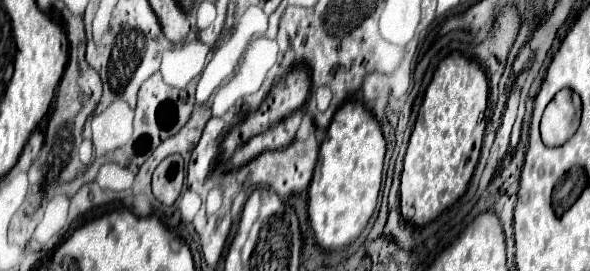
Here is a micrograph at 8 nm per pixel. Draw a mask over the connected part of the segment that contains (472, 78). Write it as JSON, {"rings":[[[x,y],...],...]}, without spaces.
{"rings":[[[459,53],[443,59],[425,91],[413,127],[401,175],[401,215],[413,225],[427,225],[451,207],[467,189],[475,171],[485,132],[487,77],[483,69]]]}

